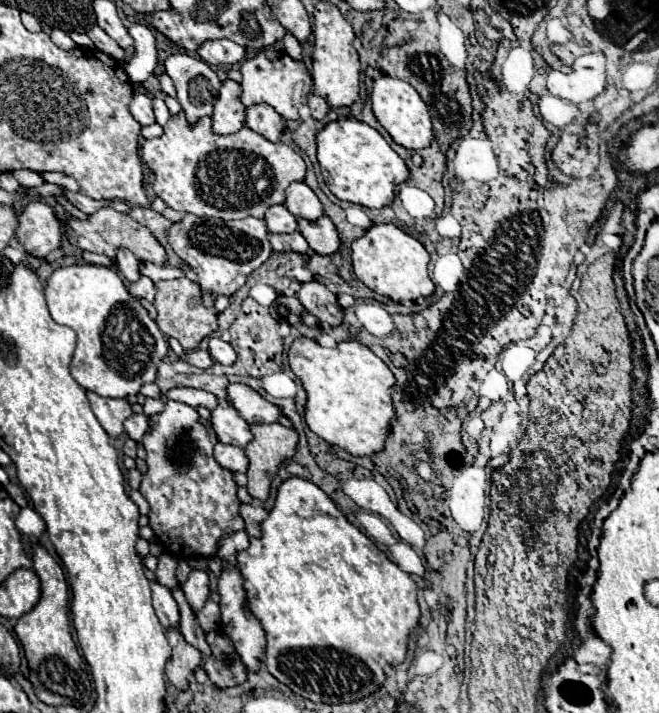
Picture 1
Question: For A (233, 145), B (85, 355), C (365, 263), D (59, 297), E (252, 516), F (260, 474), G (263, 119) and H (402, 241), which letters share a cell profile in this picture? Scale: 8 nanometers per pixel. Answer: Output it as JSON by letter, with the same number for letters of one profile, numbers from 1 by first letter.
{"A":1,"B":2,"C":3,"D":2,"E":4,"F":5,"G":6,"H":3}

